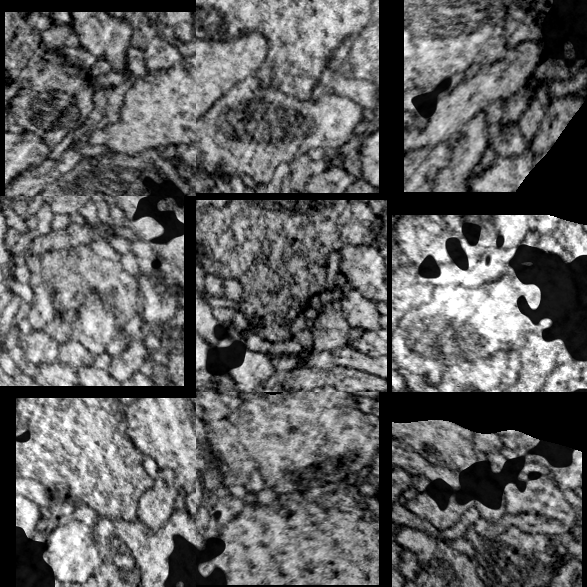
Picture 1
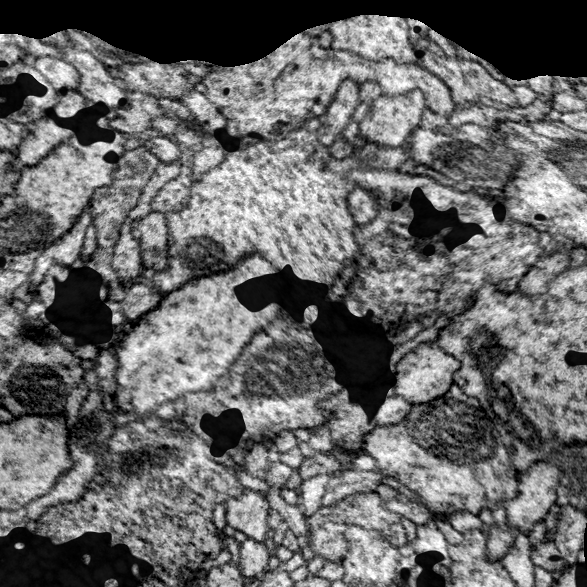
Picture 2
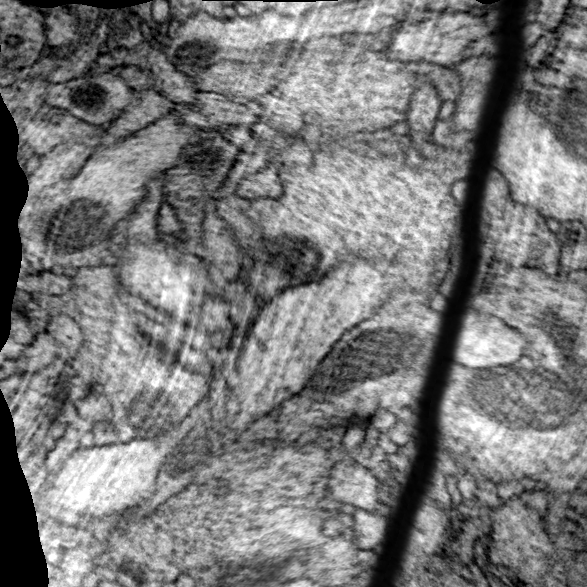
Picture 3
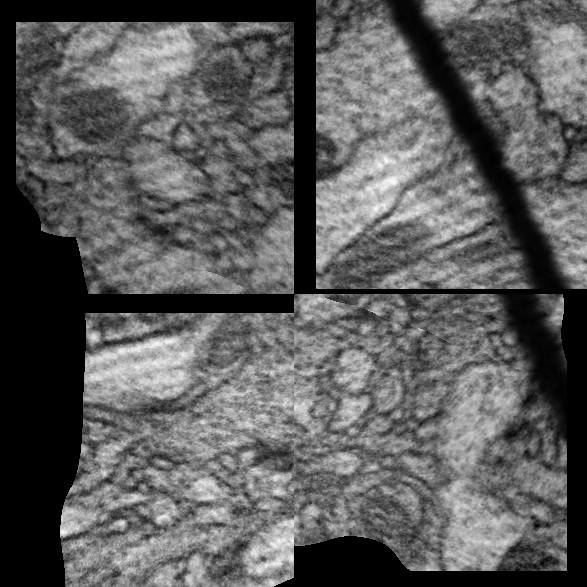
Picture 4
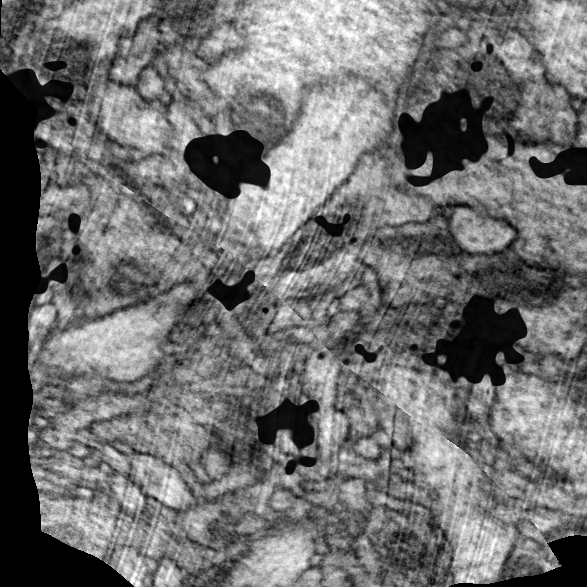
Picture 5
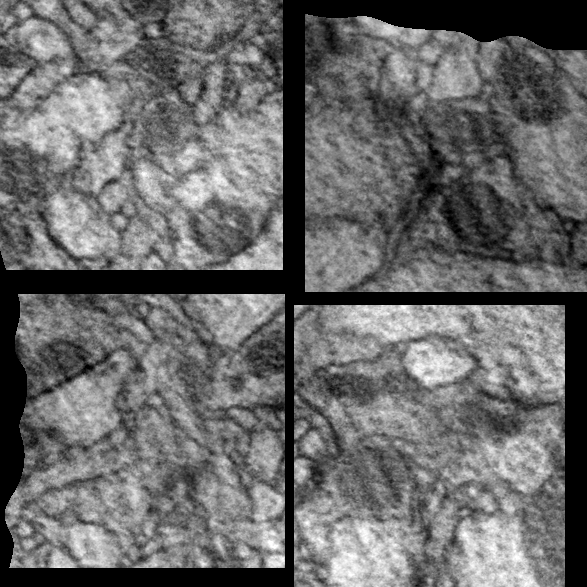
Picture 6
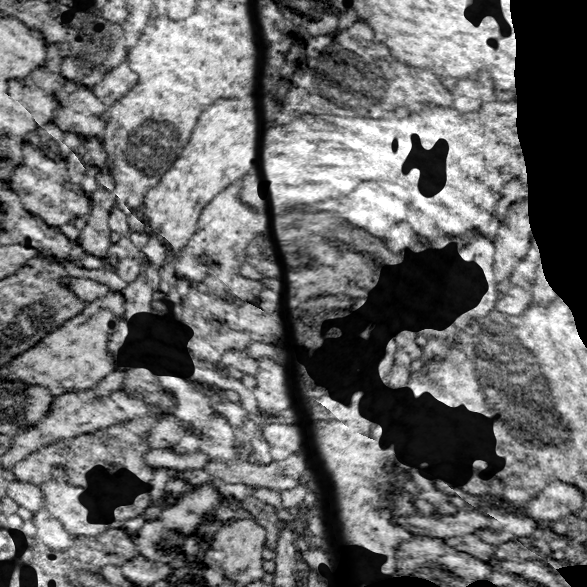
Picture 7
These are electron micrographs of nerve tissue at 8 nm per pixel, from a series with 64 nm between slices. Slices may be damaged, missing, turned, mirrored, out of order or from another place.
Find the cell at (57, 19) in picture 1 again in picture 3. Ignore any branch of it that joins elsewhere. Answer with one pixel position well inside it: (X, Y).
(140, 223)

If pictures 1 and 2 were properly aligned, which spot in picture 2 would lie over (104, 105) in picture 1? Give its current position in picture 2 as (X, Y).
(89, 369)

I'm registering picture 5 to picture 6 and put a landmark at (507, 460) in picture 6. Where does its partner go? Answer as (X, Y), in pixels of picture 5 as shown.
(546, 324)

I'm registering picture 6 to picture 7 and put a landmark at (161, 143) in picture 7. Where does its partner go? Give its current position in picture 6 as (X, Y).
(229, 224)

